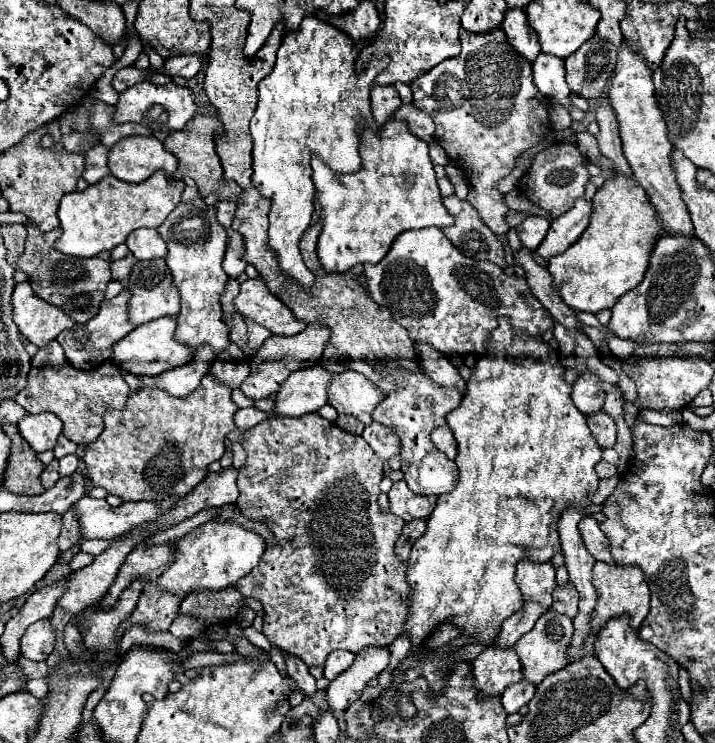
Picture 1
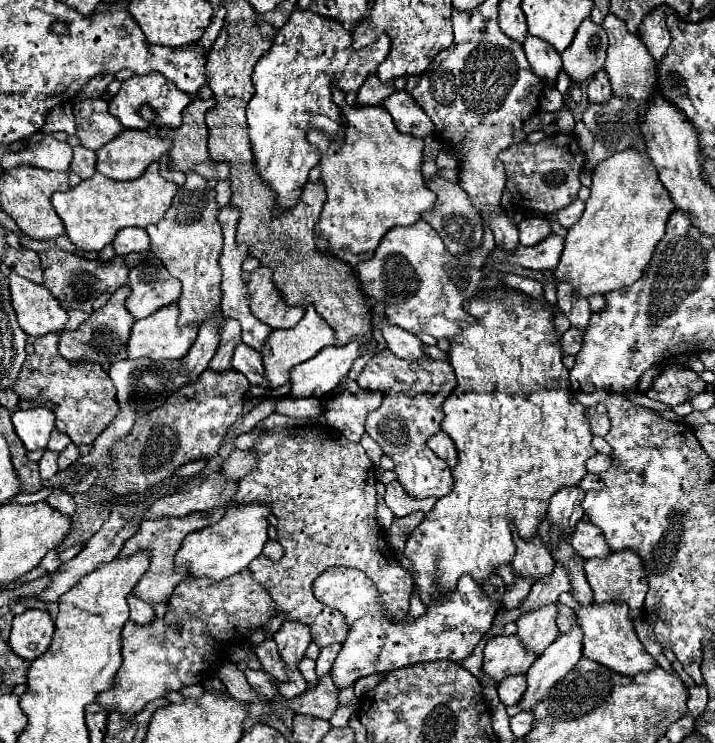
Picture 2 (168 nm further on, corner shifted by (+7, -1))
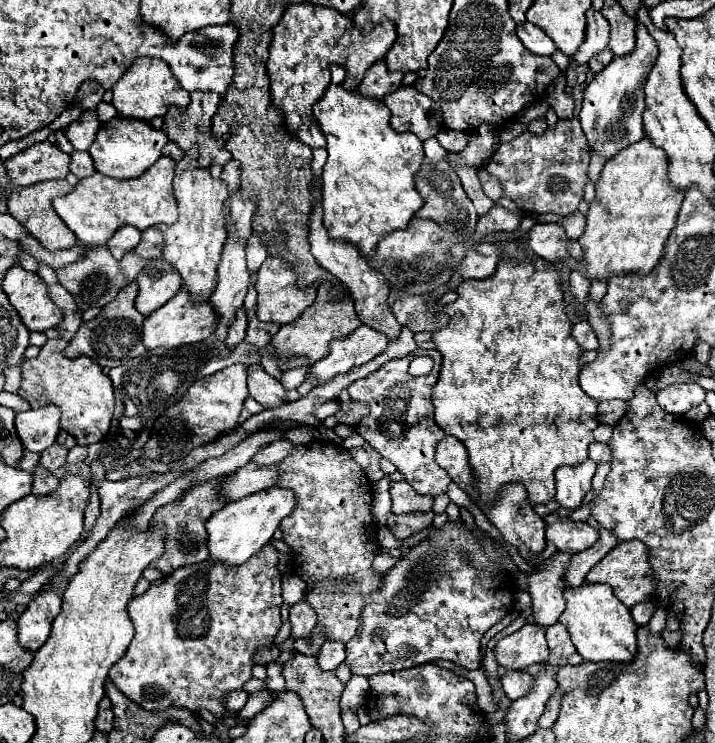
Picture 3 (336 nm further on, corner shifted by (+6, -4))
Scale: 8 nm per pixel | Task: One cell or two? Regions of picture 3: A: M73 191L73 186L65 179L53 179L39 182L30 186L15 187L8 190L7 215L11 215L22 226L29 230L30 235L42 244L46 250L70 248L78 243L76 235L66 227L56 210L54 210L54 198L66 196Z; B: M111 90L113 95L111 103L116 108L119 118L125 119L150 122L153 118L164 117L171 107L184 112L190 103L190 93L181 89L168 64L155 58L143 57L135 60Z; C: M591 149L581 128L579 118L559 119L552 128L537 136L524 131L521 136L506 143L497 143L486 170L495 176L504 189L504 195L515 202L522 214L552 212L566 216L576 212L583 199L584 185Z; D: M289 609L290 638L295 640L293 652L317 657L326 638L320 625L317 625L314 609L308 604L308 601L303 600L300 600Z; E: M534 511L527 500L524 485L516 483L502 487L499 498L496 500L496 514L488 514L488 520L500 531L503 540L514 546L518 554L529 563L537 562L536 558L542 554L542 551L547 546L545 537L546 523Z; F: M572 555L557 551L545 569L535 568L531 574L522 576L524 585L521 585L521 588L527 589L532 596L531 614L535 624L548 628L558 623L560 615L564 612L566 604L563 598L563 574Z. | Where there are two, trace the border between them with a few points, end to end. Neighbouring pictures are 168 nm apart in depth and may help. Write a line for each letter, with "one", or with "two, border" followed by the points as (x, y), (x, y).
A: one
B: one
C: one
D: two, border (316, 624), (307, 637), (300, 637), (295, 640)
E: one
F: one

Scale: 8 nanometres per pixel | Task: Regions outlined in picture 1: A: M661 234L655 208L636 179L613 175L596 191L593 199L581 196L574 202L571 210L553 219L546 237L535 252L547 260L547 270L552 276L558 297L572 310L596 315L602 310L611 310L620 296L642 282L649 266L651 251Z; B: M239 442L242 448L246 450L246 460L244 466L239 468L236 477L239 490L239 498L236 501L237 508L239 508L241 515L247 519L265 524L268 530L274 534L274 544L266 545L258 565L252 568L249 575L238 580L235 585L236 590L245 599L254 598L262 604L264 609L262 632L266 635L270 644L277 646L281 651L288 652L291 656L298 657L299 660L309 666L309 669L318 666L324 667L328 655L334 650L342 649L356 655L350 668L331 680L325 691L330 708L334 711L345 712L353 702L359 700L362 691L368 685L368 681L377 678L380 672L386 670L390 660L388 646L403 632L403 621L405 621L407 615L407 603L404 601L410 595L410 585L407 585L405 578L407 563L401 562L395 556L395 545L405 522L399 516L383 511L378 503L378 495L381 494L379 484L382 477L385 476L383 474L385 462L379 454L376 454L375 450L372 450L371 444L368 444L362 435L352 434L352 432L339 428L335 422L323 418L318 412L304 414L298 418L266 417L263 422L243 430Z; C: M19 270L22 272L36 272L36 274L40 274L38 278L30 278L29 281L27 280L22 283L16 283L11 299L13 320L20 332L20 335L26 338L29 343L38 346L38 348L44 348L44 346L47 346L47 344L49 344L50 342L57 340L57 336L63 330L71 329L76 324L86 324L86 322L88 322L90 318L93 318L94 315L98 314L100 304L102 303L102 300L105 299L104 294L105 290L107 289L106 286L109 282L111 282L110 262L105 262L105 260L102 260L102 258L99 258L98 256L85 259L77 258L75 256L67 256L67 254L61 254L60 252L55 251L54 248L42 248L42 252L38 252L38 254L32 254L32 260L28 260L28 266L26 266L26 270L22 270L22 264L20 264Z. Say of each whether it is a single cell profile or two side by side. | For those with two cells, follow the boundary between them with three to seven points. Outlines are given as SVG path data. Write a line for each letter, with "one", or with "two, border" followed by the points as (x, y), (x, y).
A: two, border (593, 199), (592, 202), (595, 206), (585, 229), (565, 250), (553, 255), (547, 261)
B: two, border (387, 649), (385, 647), (370, 646), (356, 655)
C: two, border (29, 280), (31, 290), (36, 295), (47, 303), (52, 303), (59, 307), (75, 324)

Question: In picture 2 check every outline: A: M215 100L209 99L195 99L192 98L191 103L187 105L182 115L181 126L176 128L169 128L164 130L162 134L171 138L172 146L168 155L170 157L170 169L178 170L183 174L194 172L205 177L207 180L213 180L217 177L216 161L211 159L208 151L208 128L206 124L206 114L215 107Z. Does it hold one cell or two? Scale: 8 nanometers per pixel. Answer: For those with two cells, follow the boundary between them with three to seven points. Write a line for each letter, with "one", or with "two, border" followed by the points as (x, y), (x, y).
A: one

